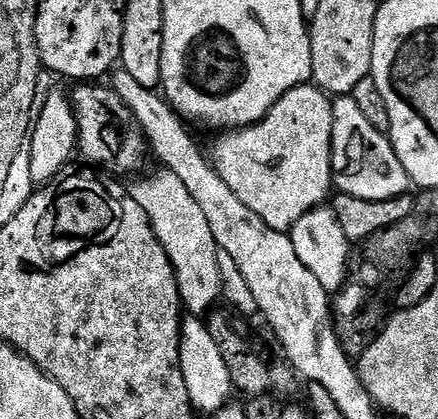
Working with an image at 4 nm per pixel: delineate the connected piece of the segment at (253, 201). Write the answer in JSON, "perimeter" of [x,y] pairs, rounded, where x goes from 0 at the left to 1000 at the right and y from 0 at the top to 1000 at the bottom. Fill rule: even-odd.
{"perimeter":[[[712,198],[678,203],[655,217],[619,255],[619,265],[584,298],[555,308],[507,315],[495,348],[482,365],[482,387],[509,434],[537,461],[612,542],[658,558],[669,535],[712,499],[740,492],[753,477],[760,439],[760,241],[753,224]]]}

